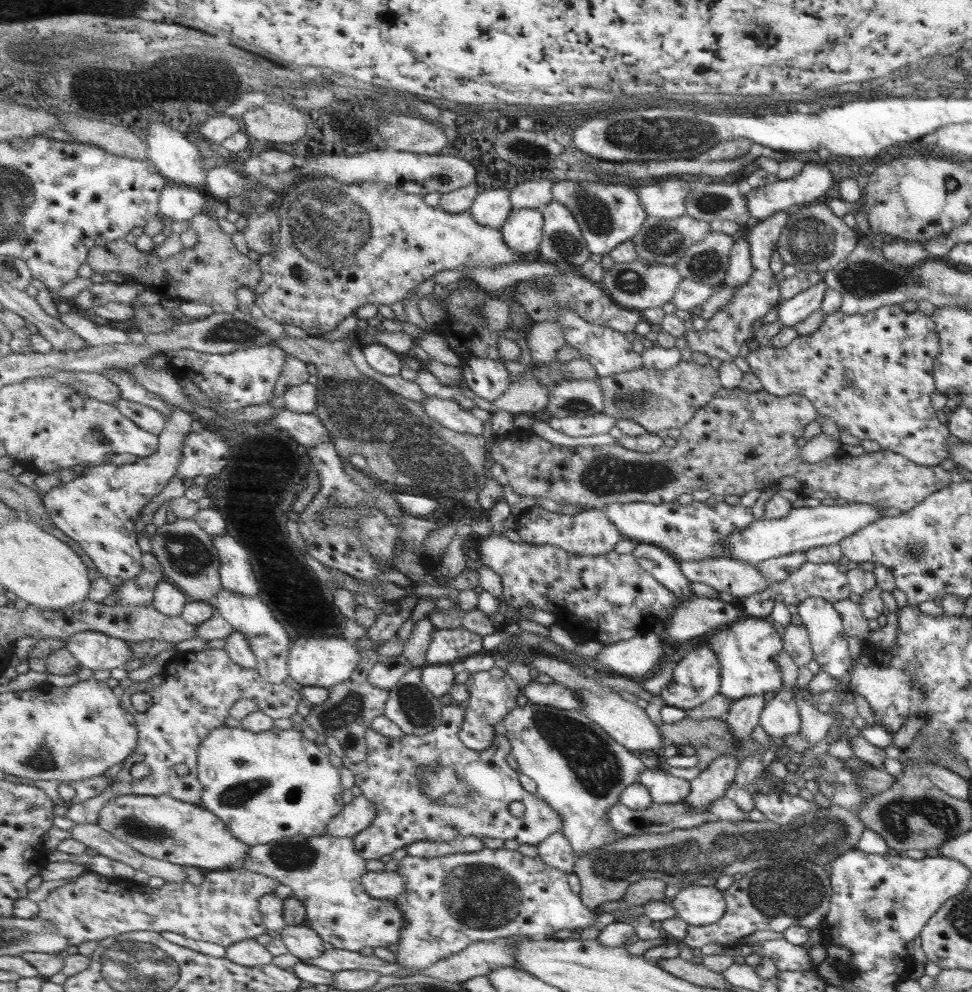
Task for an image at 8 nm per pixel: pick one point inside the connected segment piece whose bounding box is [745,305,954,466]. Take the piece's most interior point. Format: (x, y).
(872, 374)

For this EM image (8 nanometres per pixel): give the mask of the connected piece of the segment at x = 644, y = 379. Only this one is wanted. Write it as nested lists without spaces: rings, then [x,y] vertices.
[[[684,360],[678,367],[672,369],[656,369],[640,367],[612,377],[602,377],[602,388],[606,394],[606,409],[604,414],[616,419],[630,418],[640,422],[650,432],[665,434],[670,428],[683,429],[688,422],[692,422],[696,414],[703,406],[710,404],[722,388],[722,381],[719,379],[719,372],[710,365],[700,366],[698,362]]]

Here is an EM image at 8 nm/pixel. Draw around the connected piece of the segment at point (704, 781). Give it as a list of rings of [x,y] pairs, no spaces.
[[[722,754],[710,761],[700,777],[691,782],[692,793],[683,802],[698,812],[707,812],[712,802],[722,798],[733,786],[739,760],[735,754]]]

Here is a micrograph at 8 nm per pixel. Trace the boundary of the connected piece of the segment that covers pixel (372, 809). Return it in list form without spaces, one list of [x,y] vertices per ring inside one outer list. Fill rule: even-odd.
[[[366,795],[355,797],[328,826],[328,834],[339,838],[354,838],[370,828],[378,818],[378,805]]]

